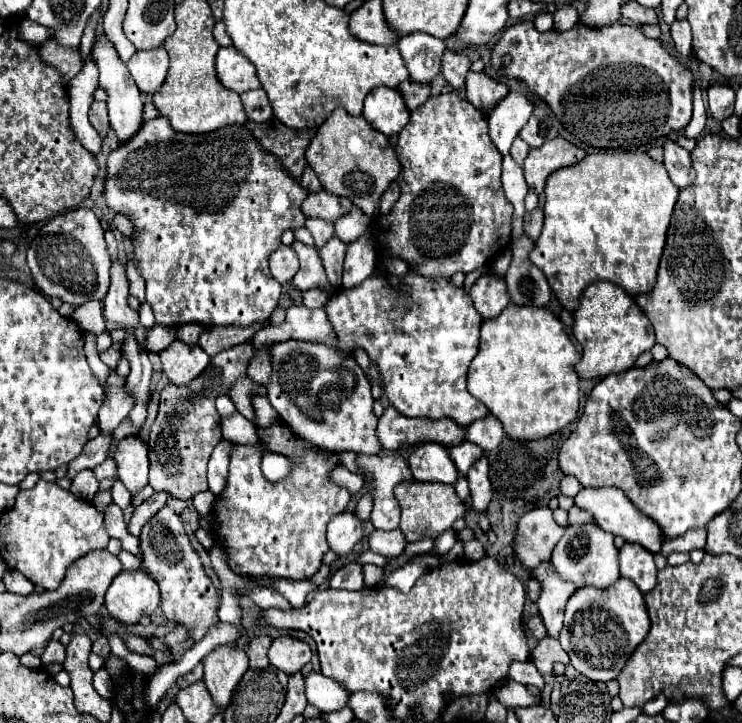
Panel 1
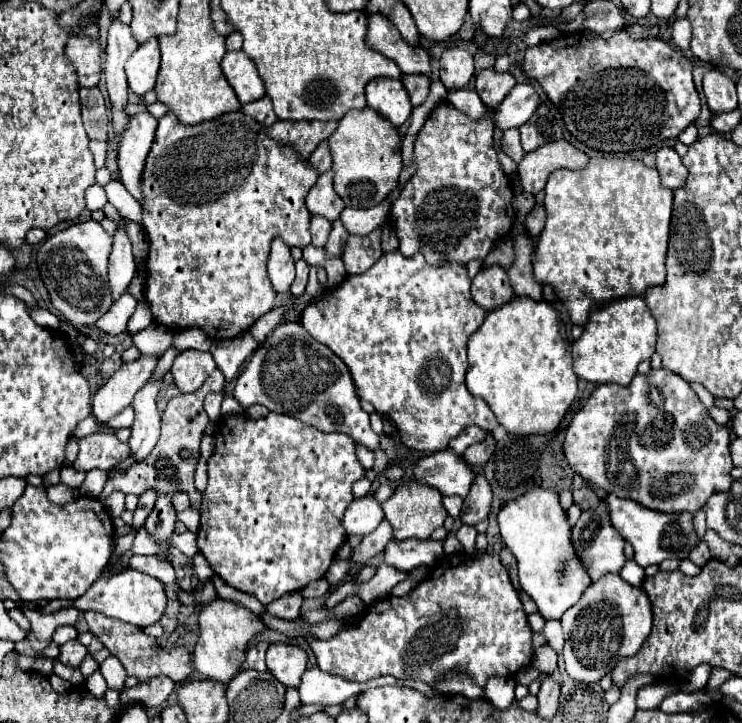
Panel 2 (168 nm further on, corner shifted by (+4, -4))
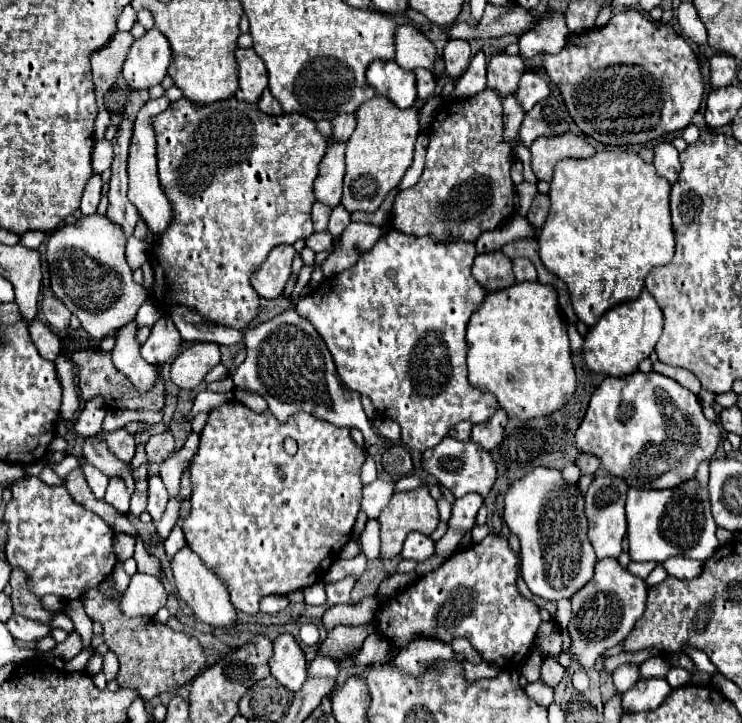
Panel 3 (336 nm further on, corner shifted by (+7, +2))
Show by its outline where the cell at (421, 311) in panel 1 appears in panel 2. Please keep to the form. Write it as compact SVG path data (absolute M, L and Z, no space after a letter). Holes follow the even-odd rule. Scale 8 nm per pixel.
M395 250L383 254L363 274L347 276L339 286L327 290L301 312L303 328L317 342L331 348L351 370L359 400L371 402L379 414L389 416L397 426L403 446L423 454L447 448L449 440L467 426L479 426L489 432L499 426L487 402L471 396L465 386L467 340L483 324L487 314L473 302L469 284L471 280L465 264L445 262L441 266L431 266L421 252L405 258Z

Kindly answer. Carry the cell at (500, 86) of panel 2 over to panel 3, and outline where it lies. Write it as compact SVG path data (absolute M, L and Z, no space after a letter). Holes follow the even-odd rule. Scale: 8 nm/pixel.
M496 54L488 62L488 82L486 88L496 90L500 98L514 94L518 88L518 80L524 74L524 64L520 56L506 56L506 54Z

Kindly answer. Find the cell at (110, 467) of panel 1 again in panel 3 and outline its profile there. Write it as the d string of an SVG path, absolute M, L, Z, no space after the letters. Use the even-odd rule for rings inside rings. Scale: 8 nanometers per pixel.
M66 456L60 464L56 464L56 466L52 466L52 470L60 476L60 478L66 478L74 468L78 466L78 458L76 456Z

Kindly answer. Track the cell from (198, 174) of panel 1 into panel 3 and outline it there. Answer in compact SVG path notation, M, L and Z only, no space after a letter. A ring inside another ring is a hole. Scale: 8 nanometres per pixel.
M180 98L168 106L162 114L154 118L154 132L156 132L156 152L158 152L158 178L164 194L168 196L172 204L172 222L166 228L164 234L160 234L150 248L150 264L154 268L154 286L150 292L150 298L156 300L164 310L170 310L174 306L184 306L200 314L206 322L218 324L218 326L230 326L230 328L246 328L260 312L260 296L252 288L252 272L264 264L270 248L278 244L294 244L298 238L306 240L314 234L310 210L316 202L312 192L312 182L318 176L318 164L322 156L326 154L326 138L320 136L314 122L302 114L282 114L282 116L268 116L256 108L256 104L250 102L238 102L236 98L228 98L216 104L208 106L192 106L190 100Z

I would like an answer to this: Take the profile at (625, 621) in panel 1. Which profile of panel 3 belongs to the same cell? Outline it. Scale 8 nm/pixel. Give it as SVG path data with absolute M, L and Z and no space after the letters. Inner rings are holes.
M604 558L596 562L594 570L596 570L594 578L584 588L580 588L576 596L570 598L572 602L572 618L568 624L570 654L584 670L592 670L596 660L602 658L608 648L620 644L646 612L648 586L642 578L630 574L614 558Z

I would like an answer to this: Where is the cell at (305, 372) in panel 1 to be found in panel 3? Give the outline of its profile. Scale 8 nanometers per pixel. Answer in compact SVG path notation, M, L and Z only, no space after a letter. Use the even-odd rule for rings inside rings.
M284 310L256 328L238 330L238 336L246 346L246 360L232 372L234 386L242 392L260 394L280 422L296 412L308 412L334 426L358 428L368 446L378 442L372 424L364 414L360 394L342 384L324 340L308 320L296 314L296 310Z

